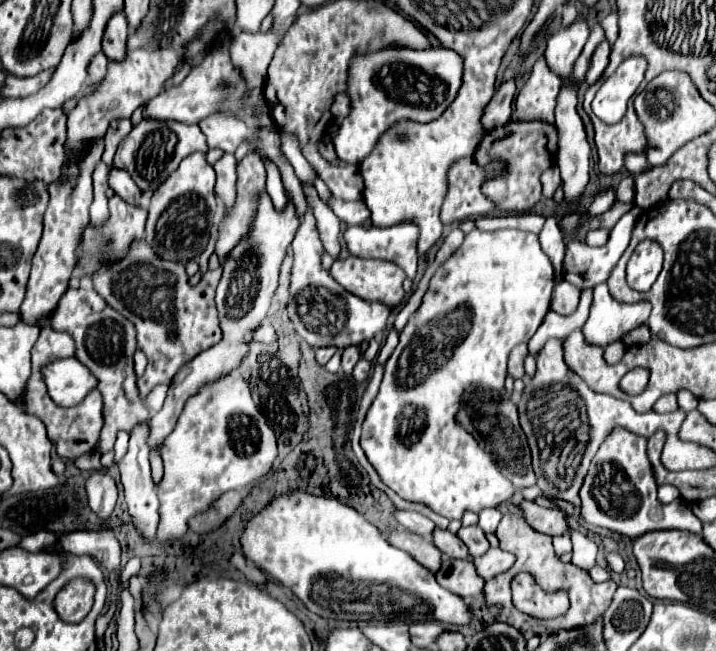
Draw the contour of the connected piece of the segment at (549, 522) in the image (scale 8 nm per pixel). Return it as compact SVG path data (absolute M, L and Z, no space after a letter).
M514 493L510 501L524 511L524 519L528 521L528 525L532 525L532 529L546 533L546 535L566 533L568 525L566 525L566 513L562 509L546 509L530 501L526 503L522 493Z

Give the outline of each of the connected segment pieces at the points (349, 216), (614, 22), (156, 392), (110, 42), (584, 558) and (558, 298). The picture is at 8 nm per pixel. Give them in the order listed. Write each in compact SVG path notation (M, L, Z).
M330 197L326 201L326 205L336 213L336 217L340 217L340 221L344 221L348 225L360 225L362 221L366 221L370 217L370 211L362 199L340 201L336 197Z
M610 13L608 17L602 19L602 27L604 27L604 33L606 33L606 39L608 43L612 45L616 39L618 39L618 13Z
M156 385L156 387L148 393L148 397L144 399L146 405L148 405L148 411L150 411L152 415L158 413L158 411L162 409L162 403L164 403L164 397L166 397L166 391L168 391L166 385Z
M114 13L108 19L108 25L104 29L104 39L102 39L102 51L106 53L108 59L120 61L126 55L126 37L128 37L128 23L124 13Z
M568 518L568 525L567 534L573 544L571 562L589 571L596 564L598 546L593 540L579 531L579 524L573 518Z
M566 280L559 281L553 290L550 309L561 314L573 313L579 303L581 290Z

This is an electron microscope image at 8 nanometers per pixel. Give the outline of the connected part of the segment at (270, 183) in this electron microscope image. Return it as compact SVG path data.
M259 155L264 167L266 167L266 191L270 193L276 209L282 209L286 203L286 195L284 195L284 189L282 189L282 179L280 179L280 169L268 158Z

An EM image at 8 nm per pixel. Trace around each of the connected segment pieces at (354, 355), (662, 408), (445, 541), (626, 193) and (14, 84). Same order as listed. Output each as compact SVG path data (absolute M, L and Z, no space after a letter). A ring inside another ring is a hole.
M346 347L342 353L342 371L344 375L352 375L352 369L356 365L356 361L360 359L360 347Z
M667 394L658 401L656 401L656 405L654 405L654 411L658 411L658 413L668 413L668 411L675 411L679 408L677 402L676 394Z
M434 529L432 533L432 543L450 559L468 559L468 549L466 545L454 537L450 531L444 529Z
M632 175L624 177L620 181L620 185L616 187L616 201L632 201L634 199L634 181L632 181Z
M46 69L40 71L34 77L16 77L16 75L8 75L6 77L6 87L4 87L4 97L28 97L36 91L40 91L50 79L52 79L54 69Z

